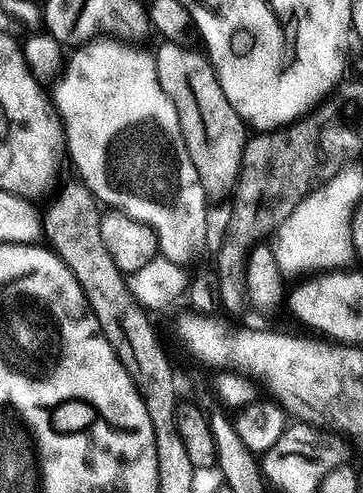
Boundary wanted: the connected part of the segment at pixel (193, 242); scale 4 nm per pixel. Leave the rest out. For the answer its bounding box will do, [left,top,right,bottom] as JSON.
[53,38,209,266]

